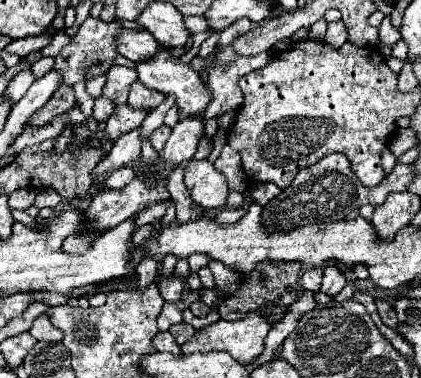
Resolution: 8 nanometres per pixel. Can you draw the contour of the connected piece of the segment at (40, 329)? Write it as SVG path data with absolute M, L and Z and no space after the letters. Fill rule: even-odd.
M43 314L35 318L35 322L33 322L33 326L29 328L29 332L31 332L31 336L33 336L35 340L45 340L45 342L61 342L61 338L63 338L63 332L57 330L57 328L51 324L51 320L49 320L47 316L43 316Z

